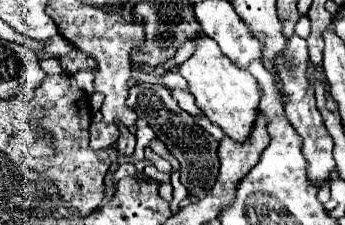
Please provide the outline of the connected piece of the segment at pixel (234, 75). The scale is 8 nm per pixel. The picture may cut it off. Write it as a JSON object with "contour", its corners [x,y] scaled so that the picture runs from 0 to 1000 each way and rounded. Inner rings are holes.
{"contour":[[[577,147],[565,164],[571,209],[565,236],[519,289],[519,324],[542,351],[542,396],[565,431],[571,476],[600,511],[612,547],[641,564],[652,600],[664,600],[681,627],[710,627],[728,591],[745,476],[757,449],[757,404],[745,387],[745,360],[728,324],[693,307],[594,147]]]}

